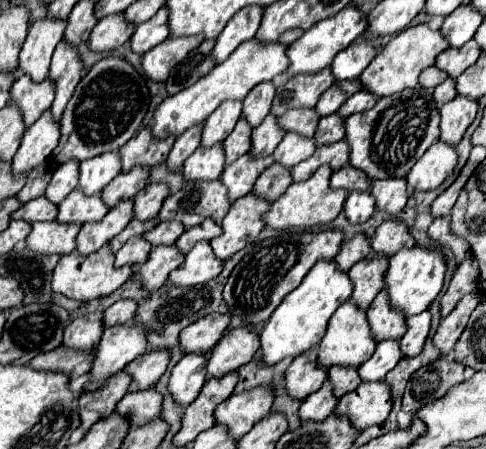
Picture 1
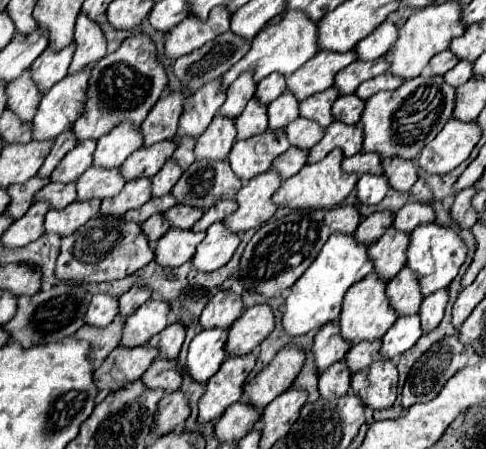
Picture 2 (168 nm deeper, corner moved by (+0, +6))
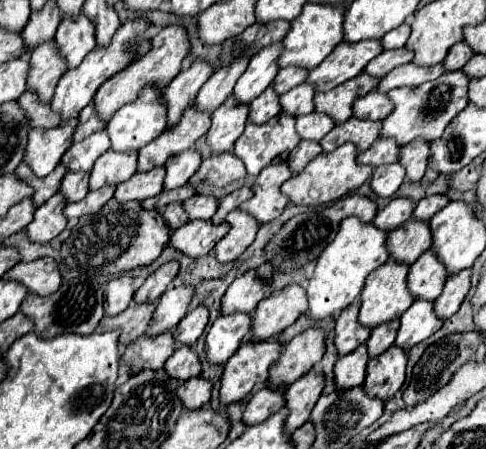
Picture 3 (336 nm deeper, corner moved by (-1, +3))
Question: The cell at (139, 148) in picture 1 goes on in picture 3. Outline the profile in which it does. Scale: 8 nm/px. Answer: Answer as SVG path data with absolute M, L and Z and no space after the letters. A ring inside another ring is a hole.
M195 59L191 65L187 65L165 89L163 97L167 101L167 125L173 127L181 119L183 111L189 107L191 99L197 97L197 91L201 85L213 75L215 67L203 59Z

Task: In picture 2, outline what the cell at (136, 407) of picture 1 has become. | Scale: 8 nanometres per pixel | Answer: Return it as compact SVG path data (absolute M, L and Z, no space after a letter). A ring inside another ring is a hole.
M154 360L152 366L142 374L140 380L148 388L162 388L166 394L170 394L180 388L182 376L174 360Z

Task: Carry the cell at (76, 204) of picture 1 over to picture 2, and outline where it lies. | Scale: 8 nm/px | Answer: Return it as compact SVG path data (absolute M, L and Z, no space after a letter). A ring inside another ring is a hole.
M90 166L76 182L76 200L86 202L92 198L100 198L100 200L112 198L122 190L124 184L126 182L116 168L102 170L102 168Z

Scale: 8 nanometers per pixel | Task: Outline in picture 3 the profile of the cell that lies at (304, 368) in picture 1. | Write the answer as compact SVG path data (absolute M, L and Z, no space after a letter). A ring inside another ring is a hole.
M361 299L353 301L349 309L345 309L335 325L335 347L339 355L347 355L355 351L361 343L365 343L371 335L371 329L365 329L365 325L359 325L357 313L361 307Z

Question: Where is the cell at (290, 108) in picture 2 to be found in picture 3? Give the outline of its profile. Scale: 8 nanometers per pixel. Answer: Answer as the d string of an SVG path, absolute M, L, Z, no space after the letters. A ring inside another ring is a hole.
M303 83L303 85L297 85L293 87L291 91L287 91L285 95L281 95L281 105L283 105L283 111L299 117L299 115L307 115L307 113L313 113L315 111L315 105L313 105L313 95L315 95L315 85L313 83Z

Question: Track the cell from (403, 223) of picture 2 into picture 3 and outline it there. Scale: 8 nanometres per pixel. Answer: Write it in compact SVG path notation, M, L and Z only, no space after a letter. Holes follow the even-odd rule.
M429 195L425 199L421 199L413 211L413 217L419 219L419 221L425 221L425 219L431 219L437 211L441 211L445 205L449 203L449 197L447 195Z

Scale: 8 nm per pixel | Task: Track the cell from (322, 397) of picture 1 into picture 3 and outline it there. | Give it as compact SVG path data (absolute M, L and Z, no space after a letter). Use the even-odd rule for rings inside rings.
M359 345L353 353L341 357L335 365L335 385L337 389L351 389L357 385L363 385L365 381L365 369L369 363L367 345Z

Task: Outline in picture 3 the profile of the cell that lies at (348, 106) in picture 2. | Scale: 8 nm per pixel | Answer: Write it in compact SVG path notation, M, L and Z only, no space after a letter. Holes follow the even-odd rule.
M377 91L359 97L353 105L353 117L369 119L369 121L383 121L391 111L393 111L393 103L389 101L389 97Z

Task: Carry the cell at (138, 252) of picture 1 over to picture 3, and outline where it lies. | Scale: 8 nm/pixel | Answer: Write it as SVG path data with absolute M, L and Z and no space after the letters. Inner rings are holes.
M177 201L177 203L173 203L173 205L167 205L167 207L163 209L163 217L167 219L167 223L169 223L171 229L179 229L181 225L185 225L185 223L189 221L189 215L185 213L181 201Z

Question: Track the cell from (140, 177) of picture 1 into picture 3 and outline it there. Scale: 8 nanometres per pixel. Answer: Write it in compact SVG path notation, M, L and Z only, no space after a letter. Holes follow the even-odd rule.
M195 101L191 103L189 109L185 109L181 121L173 125L173 129L165 129L159 137L155 137L145 149L139 149L139 163L137 171L149 171L153 167L165 165L165 161L189 149L195 145L195 141L209 131L211 125L211 115L209 113L199 113L195 107Z

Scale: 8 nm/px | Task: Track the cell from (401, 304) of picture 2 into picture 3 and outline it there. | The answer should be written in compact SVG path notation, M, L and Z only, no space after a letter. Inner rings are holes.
M433 249L423 253L409 271L409 291L417 299L433 301L443 293L447 281L447 271L437 257L433 257Z

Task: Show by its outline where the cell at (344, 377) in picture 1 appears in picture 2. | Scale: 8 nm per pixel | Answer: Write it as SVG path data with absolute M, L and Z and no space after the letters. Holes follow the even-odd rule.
M376 340L376 342L352 344L352 348L348 350L348 354L346 354L346 358L344 358L346 364L348 364L348 368L350 368L350 372L356 374L356 372L368 368L368 366L380 356L378 350L380 350L380 340Z

